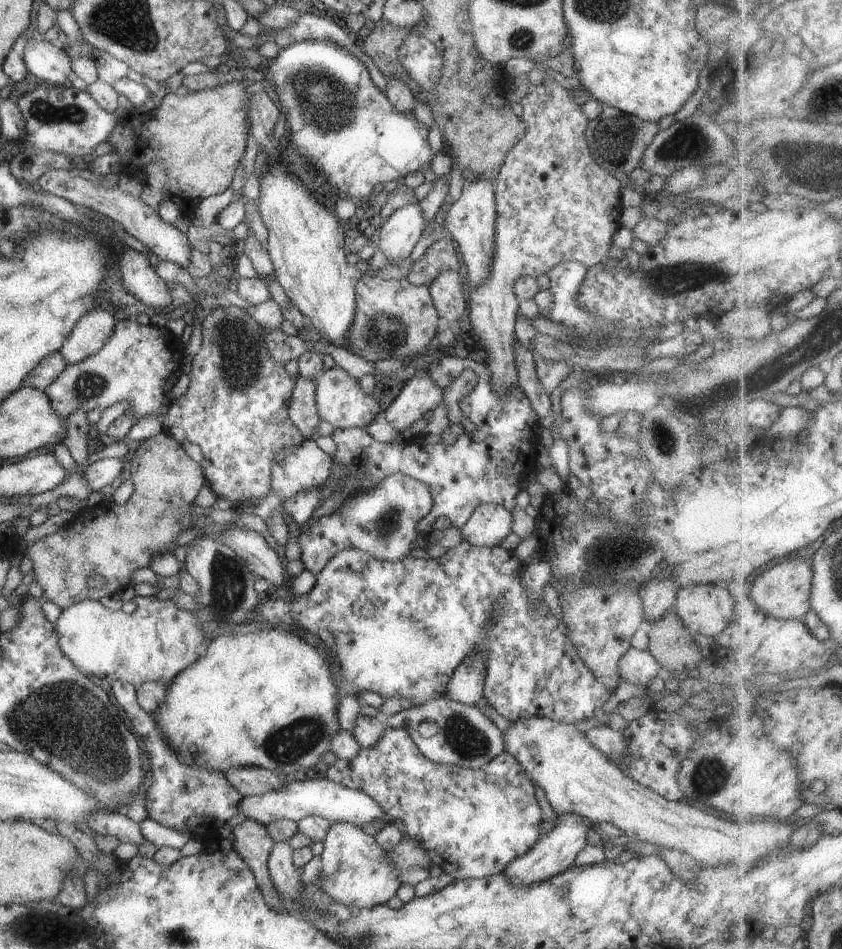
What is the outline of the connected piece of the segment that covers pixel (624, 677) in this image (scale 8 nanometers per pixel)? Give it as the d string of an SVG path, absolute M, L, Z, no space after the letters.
M632 646L620 657L618 672L622 681L643 687L655 676L665 676L664 670L650 652Z

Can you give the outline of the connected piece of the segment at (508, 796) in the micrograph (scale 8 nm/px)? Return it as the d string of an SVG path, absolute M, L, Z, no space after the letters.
M387 727L384 731L384 736L373 747L363 748L356 756L350 760L336 759L334 764L329 767L323 767L321 770L321 777L324 777L336 784L356 789L364 792L373 798L381 807L382 810L389 816L391 820L402 820L404 824L404 831L409 835L409 838L419 842L423 849L428 852L429 859L432 864L440 866L444 873L451 874L455 880L460 879L483 879L487 876L499 875L511 860L517 856L522 856L529 848L534 846L534 843L541 835L541 824L544 822L542 819L542 808L538 805L534 795L534 786L531 778L526 774L525 770L520 766L520 763L514 758L513 754L504 750L497 754L491 761L479 769L469 769L457 767L456 765L443 765L436 764L428 760L413 743L410 738L409 732L406 729L391 729Z

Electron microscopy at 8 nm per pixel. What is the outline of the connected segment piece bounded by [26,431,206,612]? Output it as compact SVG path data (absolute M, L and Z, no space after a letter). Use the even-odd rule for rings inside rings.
M160 431L147 438L130 457L130 478L134 492L122 505L111 501L109 508L104 508L100 516L84 520L80 513L53 535L48 535L26 547L26 556L32 560L35 581L43 590L41 598L52 612L68 608L86 599L99 601L102 597L116 595L120 588L131 584L131 574L139 568L149 567L155 554L171 552L174 554L174 540L183 530L192 528L191 519L193 502L198 491L206 484L203 468L199 462L188 457L183 446L168 433ZM91 574L99 574L106 583L98 590L88 587L87 580Z

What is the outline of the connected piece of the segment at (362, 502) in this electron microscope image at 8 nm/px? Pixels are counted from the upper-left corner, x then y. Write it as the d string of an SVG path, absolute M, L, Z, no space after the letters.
M404 473L385 476L374 488L347 495L335 511L311 521L311 531L300 533L297 541L301 548L300 560L306 570L315 576L326 563L344 549L355 548L381 561L405 559L415 547L419 536L417 524L433 507L433 496L427 484Z

